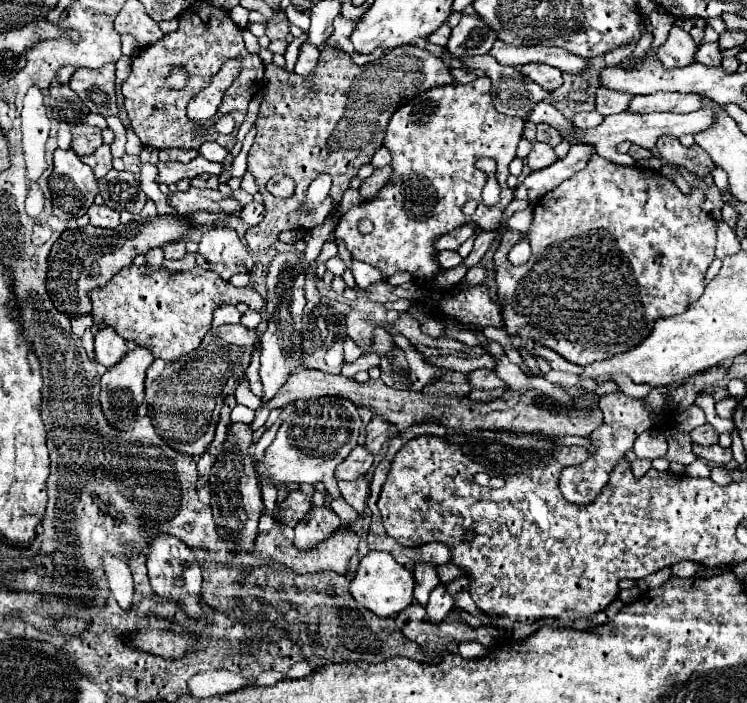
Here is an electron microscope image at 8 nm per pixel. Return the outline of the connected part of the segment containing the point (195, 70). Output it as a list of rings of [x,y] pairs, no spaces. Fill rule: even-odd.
[[[212,6],[208,26],[204,26],[200,16],[192,10],[184,10],[178,16],[178,22],[180,22],[180,26],[176,32],[166,34],[160,42],[156,42],[152,46],[136,50],[136,54],[132,56],[132,72],[126,78],[126,82],[122,84],[124,108],[132,122],[132,130],[136,132],[136,136],[140,138],[140,142],[144,146],[152,146],[158,150],[162,150],[162,148],[194,148],[194,150],[198,150],[202,146],[202,142],[206,142],[206,140],[218,142],[226,150],[232,150],[232,146],[236,144],[236,132],[248,112],[248,104],[250,104],[252,96],[258,92],[258,82],[260,82],[260,88],[264,86],[262,84],[264,64],[262,64],[262,60],[258,60],[256,54],[250,54],[246,50],[244,40],[242,40],[242,30],[232,22],[228,10]],[[234,58],[240,62],[242,70],[240,70],[238,78],[224,92],[216,116],[212,116],[208,122],[216,124],[216,120],[222,114],[230,114],[230,116],[234,116],[236,130],[232,134],[218,134],[212,130],[208,134],[208,138],[194,138],[192,130],[194,130],[196,122],[186,116],[186,106],[188,106],[190,98],[194,98],[200,90],[208,88],[208,84],[218,74],[222,64],[228,60],[234,60]],[[174,64],[184,66],[190,74],[190,82],[186,84],[184,90],[168,90],[164,84],[164,76]]]

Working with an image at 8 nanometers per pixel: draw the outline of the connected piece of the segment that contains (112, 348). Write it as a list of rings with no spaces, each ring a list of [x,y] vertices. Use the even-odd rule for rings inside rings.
[[[98,326],[98,330],[94,332],[94,340],[96,340],[96,350],[94,350],[96,360],[106,368],[114,366],[128,350],[126,340],[120,338],[120,334],[112,330],[112,326]]]

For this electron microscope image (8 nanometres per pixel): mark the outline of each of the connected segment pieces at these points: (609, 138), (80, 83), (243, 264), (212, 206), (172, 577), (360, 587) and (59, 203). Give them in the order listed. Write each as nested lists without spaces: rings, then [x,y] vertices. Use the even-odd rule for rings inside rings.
[[[696,110],[690,114],[630,114],[630,112],[622,112],[622,114],[612,114],[612,116],[604,116],[602,124],[596,128],[588,128],[588,130],[578,130],[576,138],[580,138],[584,144],[592,144],[598,152],[598,156],[606,158],[615,164],[624,166],[633,166],[636,161],[633,158],[616,158],[616,146],[624,140],[632,140],[632,144],[652,150],[658,136],[664,134],[672,134],[676,138],[680,138],[682,134],[696,134],[700,130],[706,130],[712,124],[714,112],[712,110]]]
[[[110,62],[100,70],[78,68],[70,80],[70,88],[84,100],[88,110],[102,114],[104,118],[118,114],[114,72],[116,66]]]
[[[228,226],[206,230],[198,244],[198,252],[210,264],[210,270],[222,280],[230,280],[230,276],[238,272],[250,272],[254,266],[246,244],[240,240],[236,230]]]
[[[188,188],[186,192],[174,190],[168,194],[168,204],[174,206],[178,214],[194,214],[194,212],[230,212],[238,214],[242,206],[232,196],[220,194],[218,190],[200,190]]]
[[[156,534],[156,538],[148,544],[148,554],[146,554],[146,566],[148,566],[148,576],[154,592],[162,598],[172,598],[184,606],[184,612],[192,618],[200,618],[200,584],[202,584],[202,574],[200,566],[188,546],[180,542],[172,534]]]
[[[368,552],[356,570],[356,576],[350,584],[350,594],[376,616],[396,616],[404,608],[412,604],[412,590],[414,590],[414,576],[412,572],[398,564],[390,552]]]
[[[58,148],[54,152],[54,170],[48,178],[48,188],[52,192],[54,216],[70,220],[86,214],[98,194],[98,180],[92,174],[92,168],[72,150]]]

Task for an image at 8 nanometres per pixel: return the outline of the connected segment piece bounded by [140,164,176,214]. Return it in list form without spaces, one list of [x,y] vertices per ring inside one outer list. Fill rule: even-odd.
[[[142,164],[142,178],[140,178],[140,186],[142,190],[148,194],[148,198],[152,198],[158,206],[158,214],[176,214],[168,204],[166,204],[166,194],[160,192],[158,182],[156,182],[156,174],[158,168],[152,164]]]

